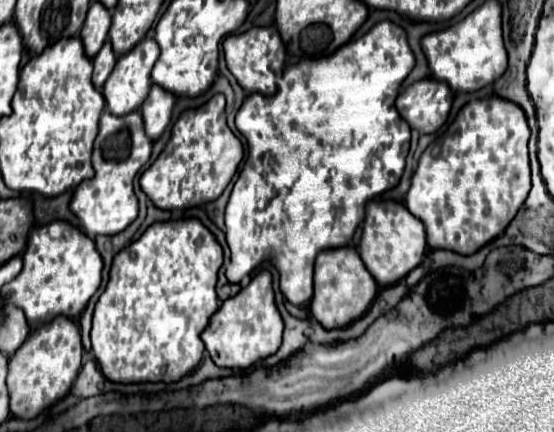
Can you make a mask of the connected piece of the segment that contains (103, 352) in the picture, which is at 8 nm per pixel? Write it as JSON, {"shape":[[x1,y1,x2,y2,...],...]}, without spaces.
{"shape":[[177,219,177,221,167,221,167,223,153,223,137,241,133,241,127,249,119,251,113,259,111,265,111,275,109,275,109,283,107,289,103,291,103,295,99,297,97,305,95,305,95,313,93,313,93,329,91,329,91,343,93,343,93,353,95,359,101,367,101,373,115,383,155,383,155,381,163,381,163,383,173,383,179,381,181,377,185,377,187,373,191,373,205,351,205,345,201,341,201,333,209,323,209,317,217,311,217,293,215,293,215,283,217,283,217,273,219,267,223,265,223,249,217,243,217,239,211,235,211,231,199,221,199,219]]}

